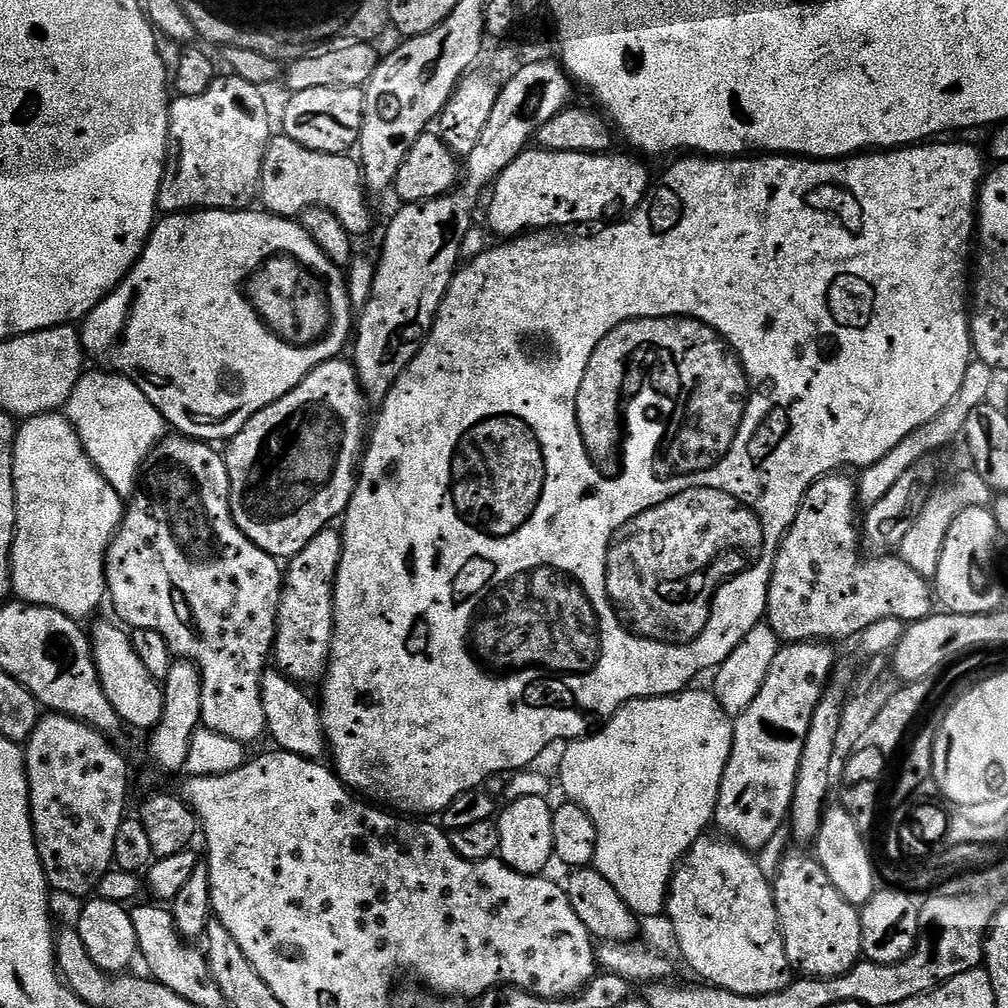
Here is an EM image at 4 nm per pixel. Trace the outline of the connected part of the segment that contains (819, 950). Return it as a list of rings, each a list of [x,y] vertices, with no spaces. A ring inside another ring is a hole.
[[[796,852],[793,856],[786,857],[776,872],[776,880],[774,876],[772,897],[776,899],[780,933],[786,946],[788,966],[793,973],[814,980],[845,976],[861,959],[862,926],[857,905],[846,902],[846,898],[838,894],[834,882],[830,882],[826,870],[820,865],[815,855],[803,856],[802,853]]]

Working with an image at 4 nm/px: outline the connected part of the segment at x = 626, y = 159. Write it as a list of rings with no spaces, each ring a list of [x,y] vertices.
[[[539,146],[518,153],[514,162],[502,170],[491,189],[492,201],[488,204],[487,224],[491,235],[516,238],[537,230],[592,224],[603,216],[620,218],[631,214],[649,195],[648,168],[643,164],[645,161],[635,155],[616,155],[551,152]]]

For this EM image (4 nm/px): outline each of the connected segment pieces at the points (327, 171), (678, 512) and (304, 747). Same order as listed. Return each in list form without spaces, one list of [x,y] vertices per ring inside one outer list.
[[[283,134],[273,135],[268,144],[268,149],[262,162],[262,174],[260,175],[260,191],[258,200],[263,211],[272,213],[273,216],[287,216],[289,218],[299,217],[301,212],[307,208],[325,208],[333,212],[346,226],[346,230],[354,238],[364,236],[372,228],[372,208],[368,205],[370,199],[364,183],[363,171],[351,155],[337,154],[335,152],[315,152],[298,142],[294,142],[289,136]]]
[[[691,488],[666,502],[662,502],[662,514],[668,514],[668,524],[664,524],[666,518],[662,518],[662,556],[672,564],[672,576],[688,574],[704,566],[714,554],[718,554],[724,548],[732,546],[756,546],[758,540],[764,540],[764,528],[760,519],[747,508],[738,498],[726,494],[722,490],[713,488]]]
[[[269,666],[264,669],[260,683],[262,714],[266,714],[266,732],[277,749],[290,754],[298,754],[307,760],[316,760],[326,752],[326,741],[320,727],[320,714],[315,699],[307,696],[301,685],[291,681],[279,668]]]

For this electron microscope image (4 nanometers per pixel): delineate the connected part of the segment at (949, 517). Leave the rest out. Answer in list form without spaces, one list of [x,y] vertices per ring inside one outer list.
[[[966,468],[948,485],[939,485],[933,489],[931,498],[927,500],[919,518],[912,524],[909,533],[900,543],[898,555],[900,560],[906,562],[919,576],[927,580],[935,579],[938,568],[938,561],[941,558],[942,546],[945,544],[946,534],[953,525],[954,518],[962,510],[970,508],[986,508],[993,501],[993,489],[985,482],[980,474],[973,468]]]

